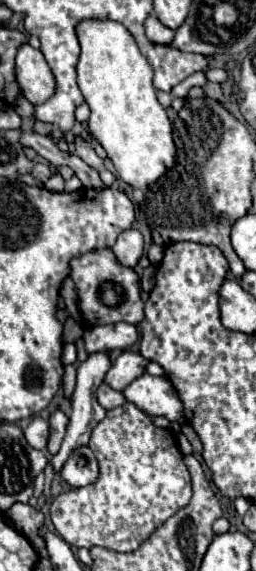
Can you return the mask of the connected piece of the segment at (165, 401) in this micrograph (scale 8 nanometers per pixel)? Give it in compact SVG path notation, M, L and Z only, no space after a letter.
M149 373L137 377L129 387L123 389L127 401L135 403L147 415L163 415L170 422L186 423L183 403L177 397L175 387L165 377L153 377Z

